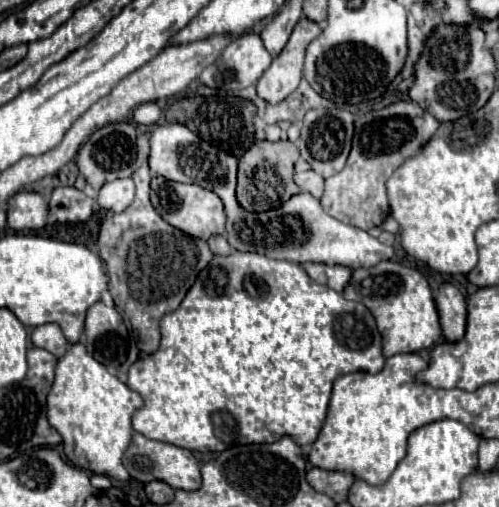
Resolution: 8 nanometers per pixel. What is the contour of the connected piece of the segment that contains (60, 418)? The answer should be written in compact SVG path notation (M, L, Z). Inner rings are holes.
M72 343L64 357L58 359L54 383L48 393L48 421L62 435L64 453L74 465L129 481L130 475L120 459L134 431L130 419L142 405L142 397L88 355L84 343Z

